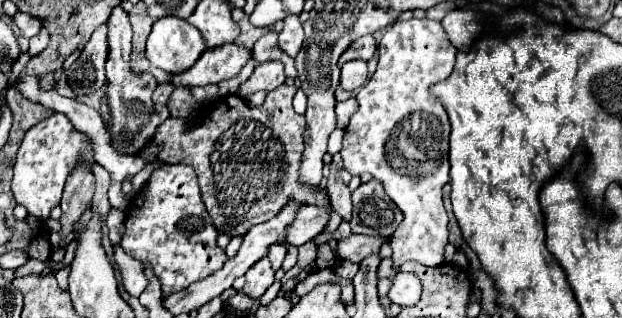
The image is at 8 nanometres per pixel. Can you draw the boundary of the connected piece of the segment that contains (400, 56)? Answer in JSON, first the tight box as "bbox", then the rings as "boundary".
{"bbox":[340,17,456,267],"boundary":[[[414,17],[390,25],[380,39],[378,53],[380,61],[376,73],[356,95],[358,111],[352,115],[348,127],[344,129],[344,147],[340,155],[350,175],[370,173],[384,185],[388,197],[404,213],[404,221],[390,237],[394,265],[400,267],[404,261],[416,261],[426,267],[438,267],[444,263],[444,247],[448,245],[448,215],[444,211],[442,188],[444,183],[450,181],[448,177],[450,121],[440,99],[430,93],[430,87],[438,81],[448,79],[448,75],[454,69],[456,49],[452,47],[446,31],[438,21]]]}

